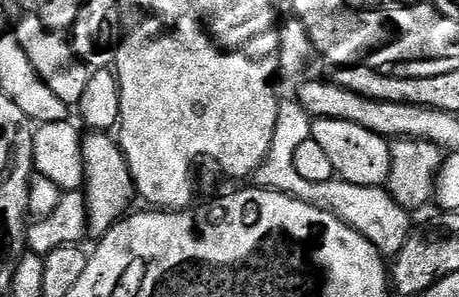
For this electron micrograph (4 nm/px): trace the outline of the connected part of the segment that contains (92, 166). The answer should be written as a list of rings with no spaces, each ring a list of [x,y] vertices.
[[[92,132],[82,140],[81,154],[85,171],[83,192],[88,203],[88,234],[93,237],[107,234],[115,223],[125,218],[132,208],[129,206],[135,200],[131,169],[121,152],[120,142],[111,138],[107,133]]]

